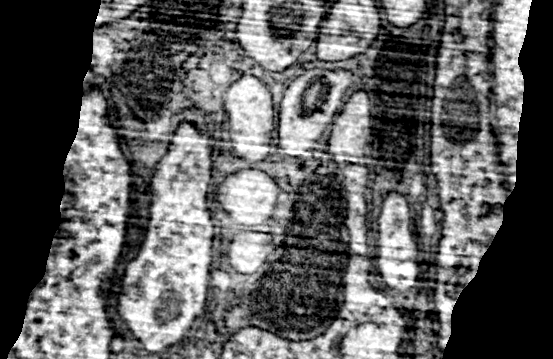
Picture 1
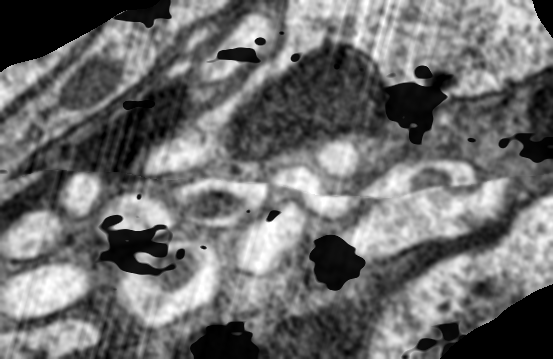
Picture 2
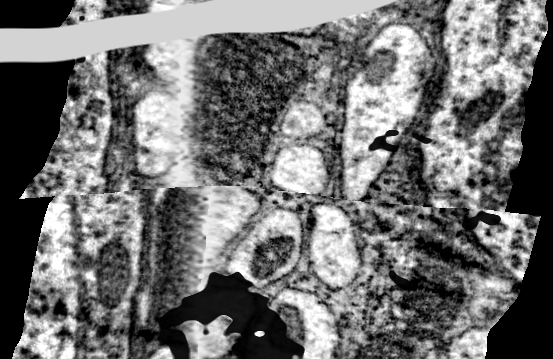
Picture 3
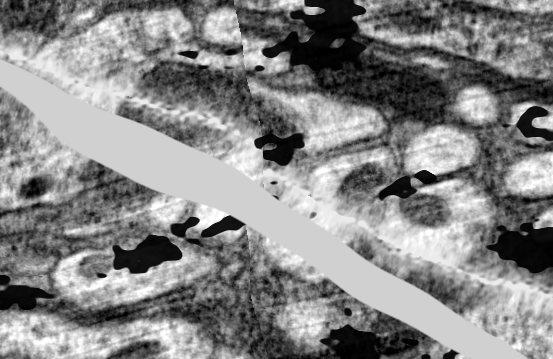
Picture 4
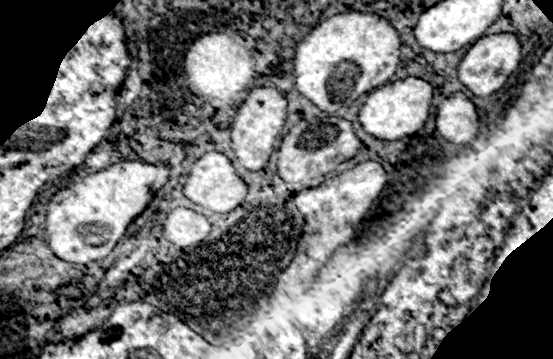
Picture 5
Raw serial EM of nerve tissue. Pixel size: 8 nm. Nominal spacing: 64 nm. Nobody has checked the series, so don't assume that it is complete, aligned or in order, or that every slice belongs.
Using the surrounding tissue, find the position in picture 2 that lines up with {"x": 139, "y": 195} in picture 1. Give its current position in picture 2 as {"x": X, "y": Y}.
{"x": 393, "y": 275}

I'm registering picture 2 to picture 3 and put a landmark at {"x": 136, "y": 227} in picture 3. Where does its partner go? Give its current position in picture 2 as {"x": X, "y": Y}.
{"x": 134, "y": 77}

